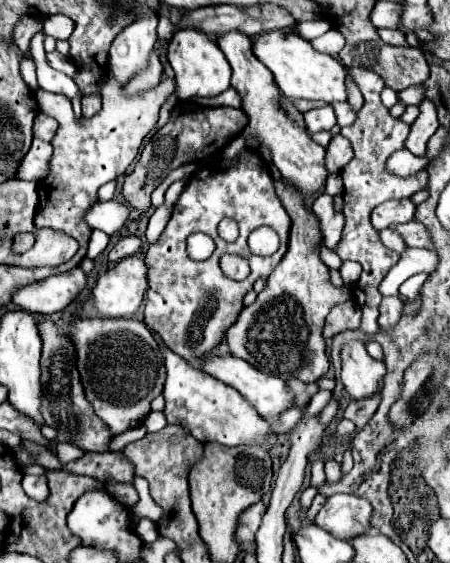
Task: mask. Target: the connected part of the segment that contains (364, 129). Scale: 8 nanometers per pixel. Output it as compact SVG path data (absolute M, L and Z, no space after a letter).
M353 68L351 74L365 98L365 104L359 110L357 120L351 126L341 128L341 134L351 142L355 156L341 172L343 184L345 184L345 190L343 190L345 228L343 228L343 236L341 236L341 242L337 244L335 252L341 260L355 260L363 266L361 278L353 286L353 296L355 296L355 302L363 310L363 320L361 320L359 328L365 334L375 334L375 332L379 332L379 326L377 326L379 302L381 302L379 284L385 278L385 274L389 272L389 268L399 262L401 256L397 252L387 250L381 244L379 232L371 226L371 212L381 202L387 202L393 198L411 198L415 192L423 190L427 186L427 172L421 170L417 176L411 176L411 178L399 178L399 176L393 176L387 172L385 162L387 162L389 154L393 154L393 150L405 147L409 126L405 126L401 120L393 118L389 114L389 110L383 106L379 96L385 88L385 82L381 80L379 74L369 72L367 68Z

